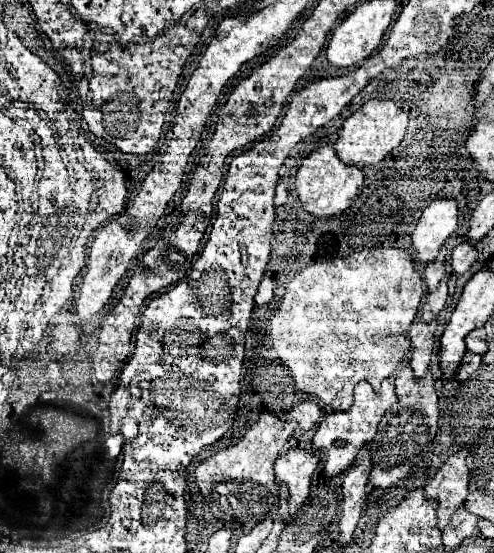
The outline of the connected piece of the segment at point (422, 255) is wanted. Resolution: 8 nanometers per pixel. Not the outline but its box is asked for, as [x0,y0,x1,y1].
[411,198,457,266]

